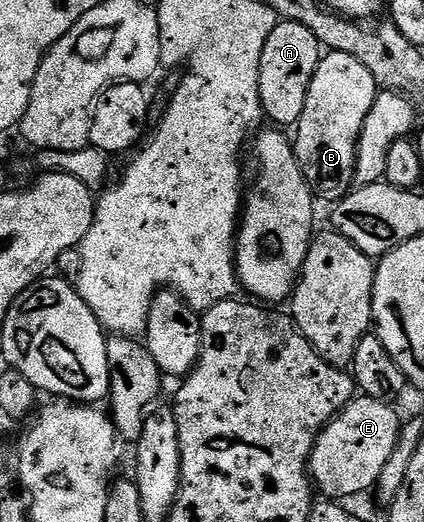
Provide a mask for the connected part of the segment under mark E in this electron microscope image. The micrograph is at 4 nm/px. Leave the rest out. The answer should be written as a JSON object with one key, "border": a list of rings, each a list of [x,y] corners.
{"border":[[[360,395],[320,430],[320,437],[308,460],[308,472],[315,488],[319,492],[321,489],[325,498],[344,499],[340,497],[352,497],[367,489],[369,492],[375,486],[400,434],[402,417],[392,408],[389,402]]]}

